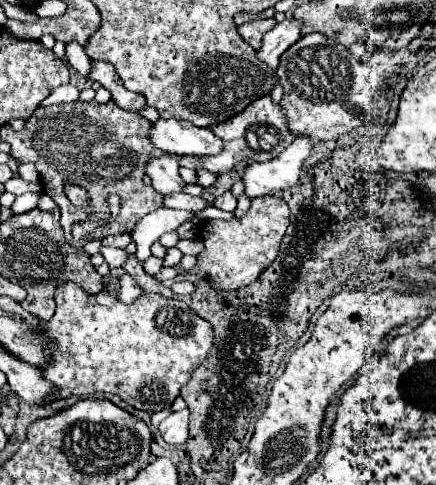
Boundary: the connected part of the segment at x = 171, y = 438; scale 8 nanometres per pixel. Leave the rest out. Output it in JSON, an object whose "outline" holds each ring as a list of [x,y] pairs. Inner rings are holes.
{"outline":[[[182,409],[182,411],[174,411],[172,415],[168,415],[160,425],[160,433],[164,437],[166,443],[170,445],[184,445],[188,441],[188,421],[190,421],[190,411]]]}

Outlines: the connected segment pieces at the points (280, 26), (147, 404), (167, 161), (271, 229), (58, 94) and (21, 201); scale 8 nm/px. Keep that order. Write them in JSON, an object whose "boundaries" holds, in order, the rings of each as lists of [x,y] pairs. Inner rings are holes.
{"boundaries":[[[[284,19],[282,23],[276,23],[262,39],[262,49],[258,51],[258,57],[270,65],[270,69],[274,71],[278,65],[280,55],[294,45],[300,37],[302,37],[302,27],[304,23],[298,19]]],[[[68,281],[55,291],[56,313],[42,325],[44,333],[58,343],[52,365],[42,373],[60,391],[56,399],[66,399],[72,395],[88,397],[92,393],[114,393],[128,401],[128,405],[144,411],[168,409],[180,395],[180,389],[190,381],[194,369],[206,361],[210,349],[214,347],[214,331],[208,321],[198,317],[184,301],[168,299],[156,293],[144,293],[132,305],[118,301],[108,289],[90,295],[80,285]]],[[[166,155],[166,157],[160,157],[156,161],[150,161],[150,165],[146,165],[146,173],[152,179],[152,187],[162,195],[184,191],[186,183],[180,177],[178,169],[180,169],[180,165],[178,165],[176,155]]],[[[272,195],[256,197],[246,215],[240,219],[206,221],[198,227],[198,237],[206,243],[206,249],[198,255],[198,267],[192,273],[208,277],[210,283],[222,291],[250,285],[276,259],[288,225],[290,209],[286,201]]],[[[66,83],[66,85],[54,89],[54,93],[48,99],[44,99],[38,107],[46,107],[46,105],[52,105],[52,103],[72,103],[76,99],[78,99],[78,89],[70,83]]],[[[34,191],[34,193],[24,193],[24,195],[18,195],[16,201],[12,203],[12,211],[14,213],[24,213],[28,209],[34,209],[38,205],[38,199],[40,199],[42,191]]]]}

